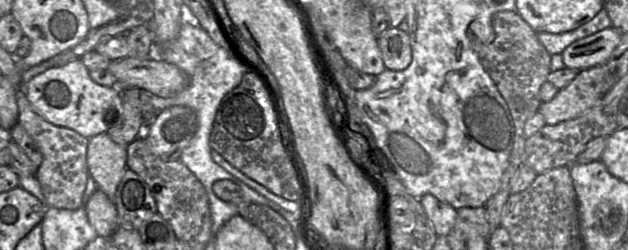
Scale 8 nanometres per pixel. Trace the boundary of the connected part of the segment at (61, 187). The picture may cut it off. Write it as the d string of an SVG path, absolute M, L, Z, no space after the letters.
M22 82L20 89L17 90L18 122L34 140L43 156L35 176L46 199L46 206L76 210L83 204L83 195L89 177L87 166L89 138L70 128L54 125L41 117L27 99L24 85L26 84Z

